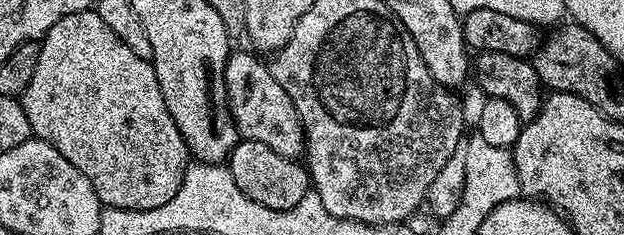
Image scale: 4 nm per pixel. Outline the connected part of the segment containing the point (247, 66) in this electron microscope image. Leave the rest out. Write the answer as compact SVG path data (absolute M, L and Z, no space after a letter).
M234 49L225 65L225 91L229 94L229 115L237 125L238 135L244 140L267 144L267 148L279 152L279 156L300 159L305 153L305 133L295 112L295 104L291 104L291 96L283 92L283 84L275 80L268 65L264 61L261 63L256 53L246 50Z

